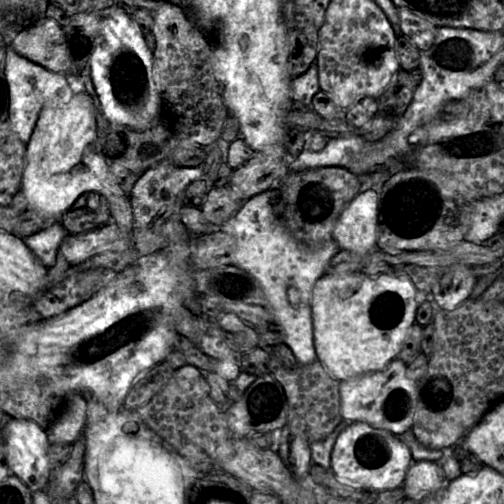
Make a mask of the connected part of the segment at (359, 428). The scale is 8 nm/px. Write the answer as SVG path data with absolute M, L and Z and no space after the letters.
M356 421L338 435L331 452L330 470L351 488L378 493L402 487L412 462L410 449L398 436Z

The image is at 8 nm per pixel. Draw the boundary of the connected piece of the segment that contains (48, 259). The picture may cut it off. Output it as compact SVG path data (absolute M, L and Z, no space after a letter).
M51 222L43 230L24 238L23 241L38 260L49 269L56 264L60 245L66 236L67 232L60 223Z

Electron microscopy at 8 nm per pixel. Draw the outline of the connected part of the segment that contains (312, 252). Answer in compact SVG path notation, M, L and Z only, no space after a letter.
M264 191L243 202L240 210L225 225L220 226L220 230L235 239L233 264L250 273L259 282L271 306L274 321L283 330L284 343L289 346L299 365L308 365L317 361L313 340L312 290L316 281L327 273L332 257L341 249L334 240L317 249L309 249L296 241L283 222L274 215L270 191Z

